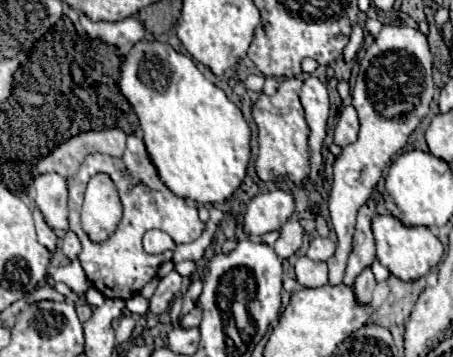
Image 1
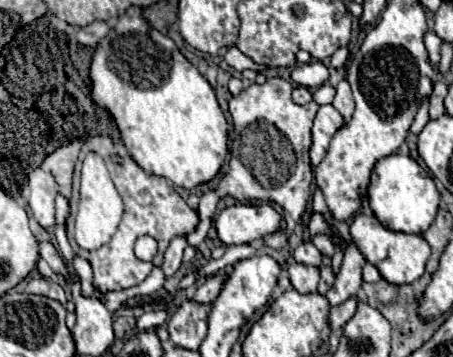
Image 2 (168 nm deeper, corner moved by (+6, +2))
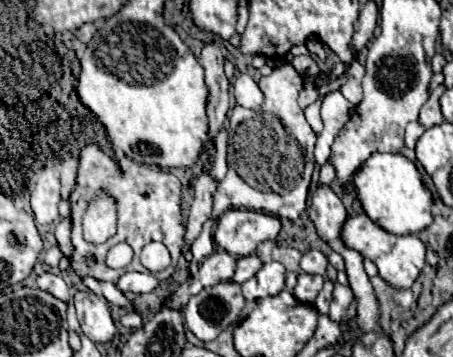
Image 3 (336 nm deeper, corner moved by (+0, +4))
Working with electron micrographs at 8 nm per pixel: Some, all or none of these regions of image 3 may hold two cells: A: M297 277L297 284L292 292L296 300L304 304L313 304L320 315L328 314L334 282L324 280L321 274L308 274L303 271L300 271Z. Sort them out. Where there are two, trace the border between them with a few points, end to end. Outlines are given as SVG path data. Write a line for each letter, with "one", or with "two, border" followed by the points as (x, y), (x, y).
A: two, border (325, 280), (321, 289), (316, 294), (313, 305)

